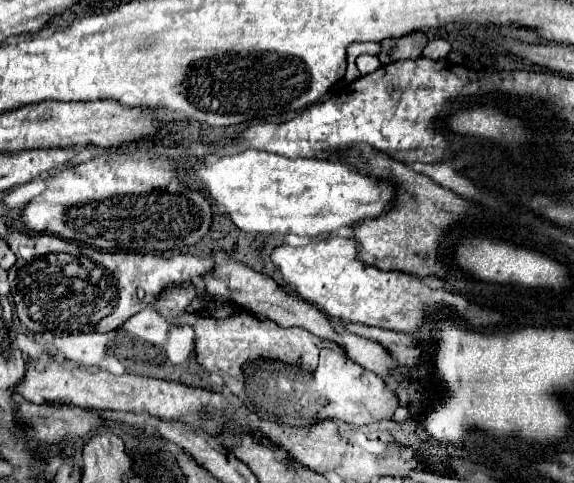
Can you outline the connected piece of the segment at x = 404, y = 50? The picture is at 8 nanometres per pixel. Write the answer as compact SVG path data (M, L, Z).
M411 32L401 38L387 38L381 42L381 50L379 50L377 58L383 66L397 62L401 58L417 58L417 56L421 56L421 54L417 54L417 42L419 42L419 52L421 52L427 44L427 36L423 32L419 32L419 34Z

